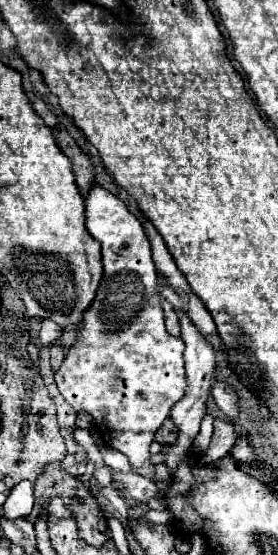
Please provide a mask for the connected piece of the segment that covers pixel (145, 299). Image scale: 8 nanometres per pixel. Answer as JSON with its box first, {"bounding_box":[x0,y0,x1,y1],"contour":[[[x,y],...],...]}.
{"bounding_box":[56,185,186,481],"contour":[[[92,185],[84,201],[86,201],[86,213],[84,213],[86,229],[102,245],[104,277],[92,307],[84,313],[84,321],[82,321],[84,327],[78,331],[76,345],[68,351],[66,361],[56,373],[56,385],[64,395],[64,399],[76,411],[86,411],[94,417],[94,423],[108,447],[124,453],[138,475],[156,481],[154,479],[156,465],[150,463],[148,449],[150,443],[154,441],[154,433],[168,417],[172,405],[184,397],[186,391],[184,357],[182,357],[184,343],[180,337],[172,337],[164,327],[164,313],[158,295],[158,275],[152,261],[150,241],[144,235],[140,221],[126,209],[126,205],[120,199],[116,199],[110,191],[102,189],[100,185]]]}

